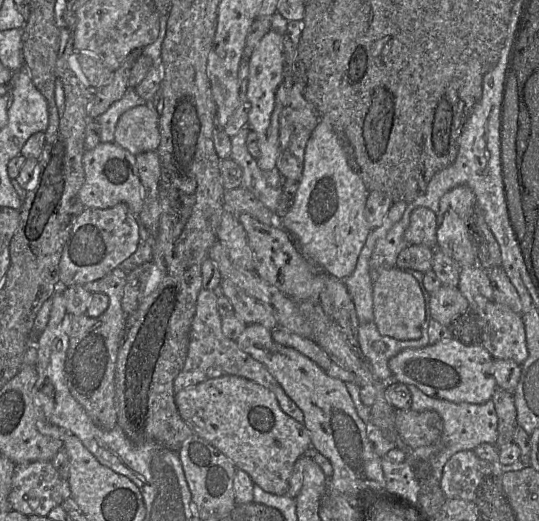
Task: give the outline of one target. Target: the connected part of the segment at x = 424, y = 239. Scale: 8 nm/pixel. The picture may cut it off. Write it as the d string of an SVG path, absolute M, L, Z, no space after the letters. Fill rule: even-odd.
M427 207L415 208L405 230L405 240L409 245L422 245L437 248L437 217L436 213Z

